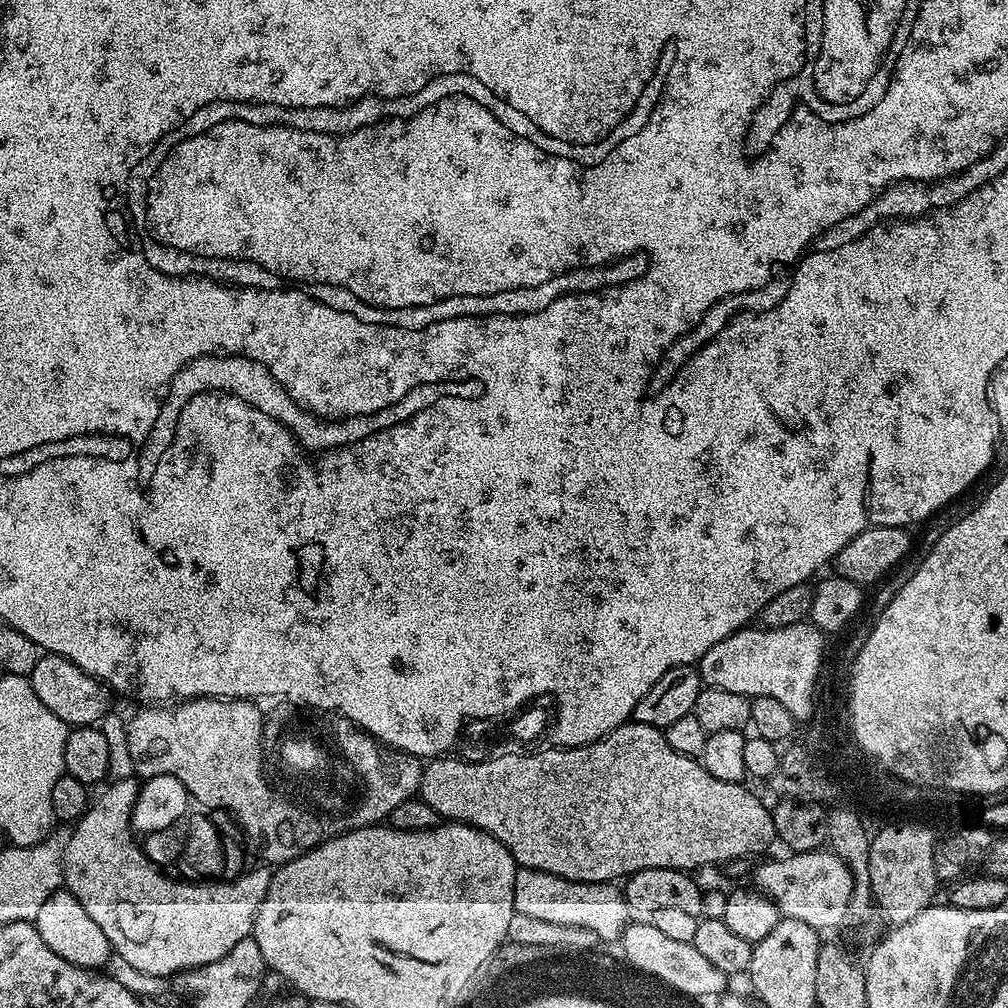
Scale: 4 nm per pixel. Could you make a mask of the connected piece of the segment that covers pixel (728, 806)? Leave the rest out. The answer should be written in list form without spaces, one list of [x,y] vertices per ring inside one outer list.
[[[629,722],[618,726],[601,740],[592,744],[584,744],[581,748],[557,748],[548,746],[545,752],[532,753],[531,750],[523,754],[493,754],[482,760],[466,761],[459,758],[432,758],[424,764],[424,773],[420,783],[419,799],[426,802],[436,811],[437,817],[448,822],[458,824],[473,824],[486,834],[498,838],[506,850],[510,850],[521,868],[533,868],[536,871],[545,871],[546,874],[561,876],[576,883],[606,883],[627,878],[633,872],[647,868],[679,868],[693,870],[704,868],[707,864],[727,865],[729,860],[743,860],[753,858],[759,852],[767,850],[776,840],[776,831],[772,821],[769,805],[764,805],[752,792],[744,789],[743,783],[731,784],[722,782],[722,778],[714,778],[704,769],[703,763],[697,757],[678,754],[670,750],[670,742],[666,742],[663,731],[654,726]]]

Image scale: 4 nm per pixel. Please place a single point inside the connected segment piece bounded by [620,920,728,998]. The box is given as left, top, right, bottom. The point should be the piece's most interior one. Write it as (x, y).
(678, 965)

